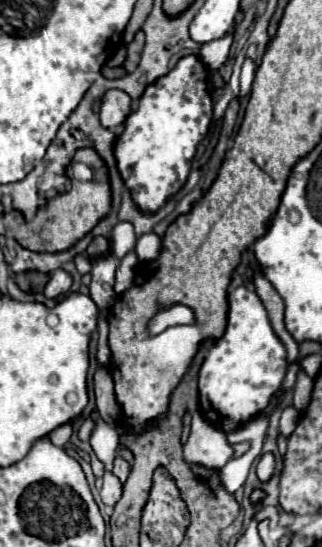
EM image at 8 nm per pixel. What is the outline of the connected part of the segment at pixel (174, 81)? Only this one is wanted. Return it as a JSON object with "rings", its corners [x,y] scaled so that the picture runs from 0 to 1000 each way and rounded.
{"rings":[[[571,102],[516,139],[453,161],[429,201],[398,212],[391,234],[354,267],[366,311],[435,384],[497,384],[578,336],[609,267],[646,245],[652,223],[646,124],[621,102]]]}

